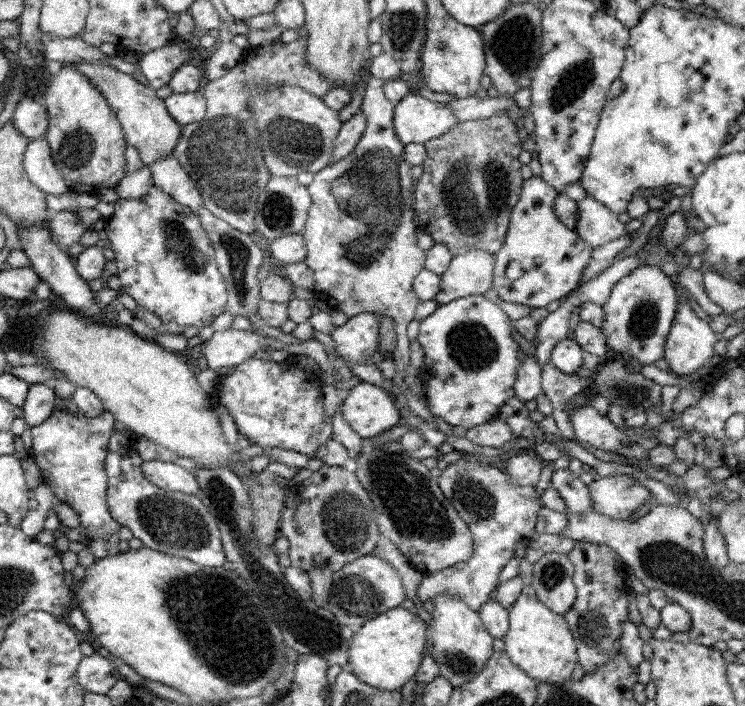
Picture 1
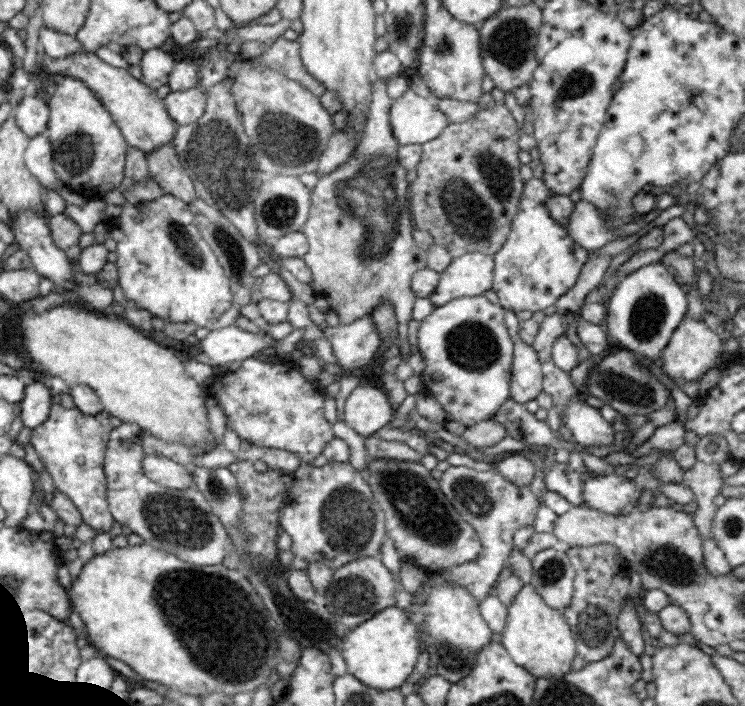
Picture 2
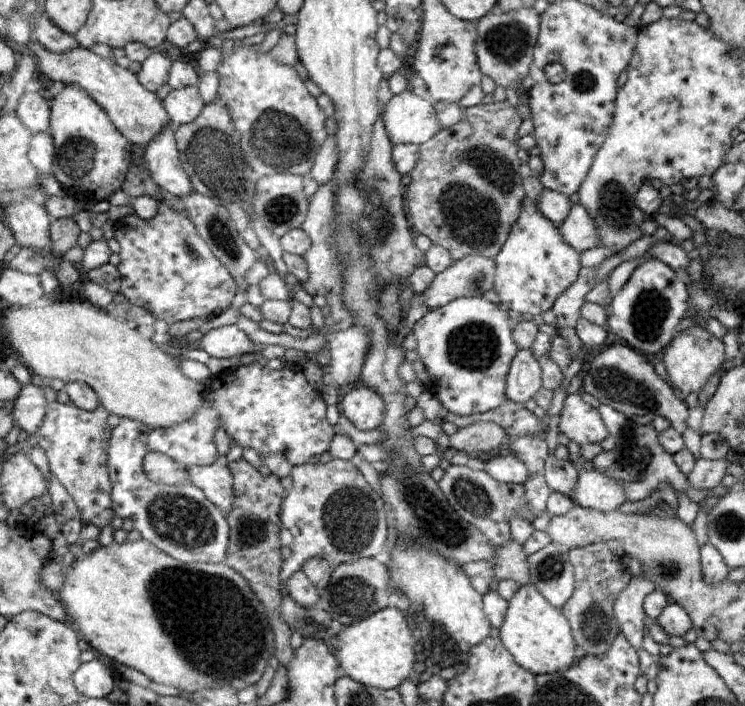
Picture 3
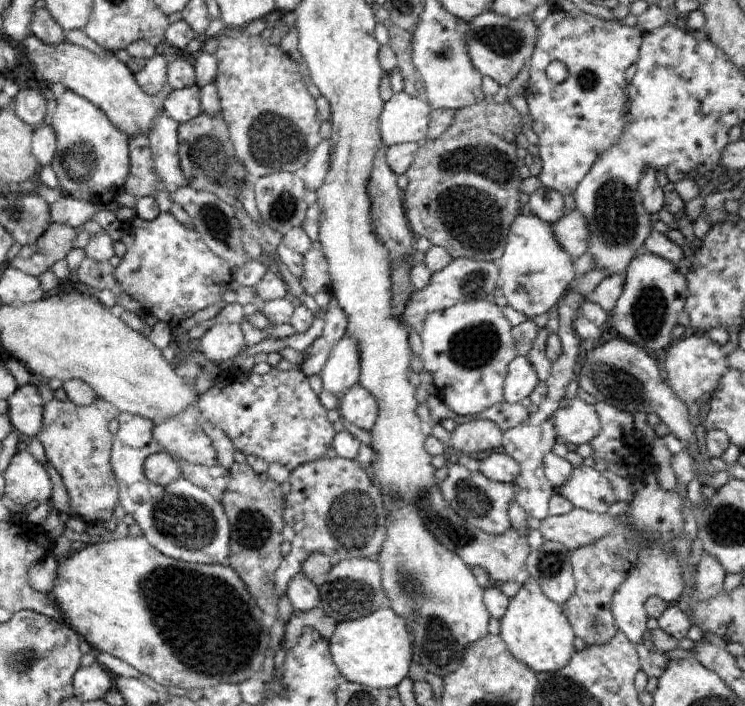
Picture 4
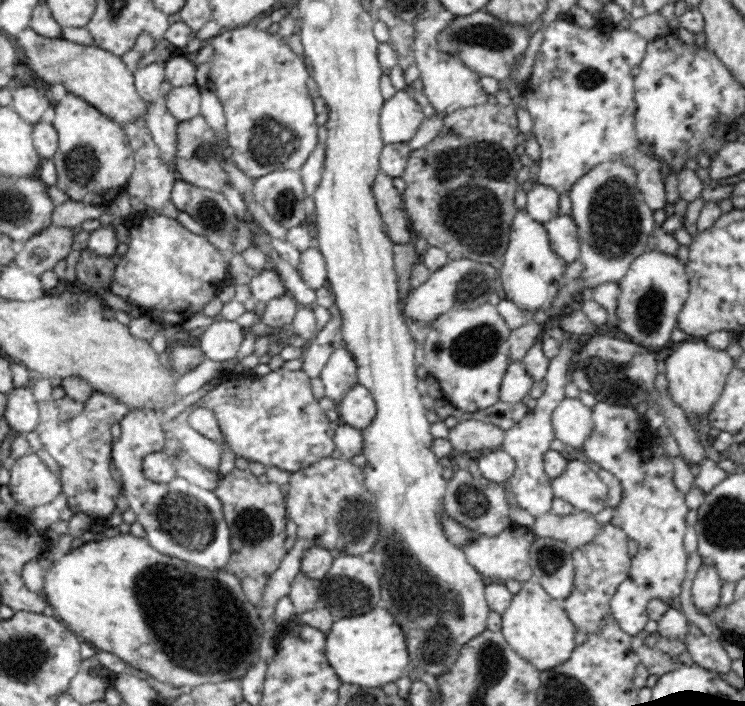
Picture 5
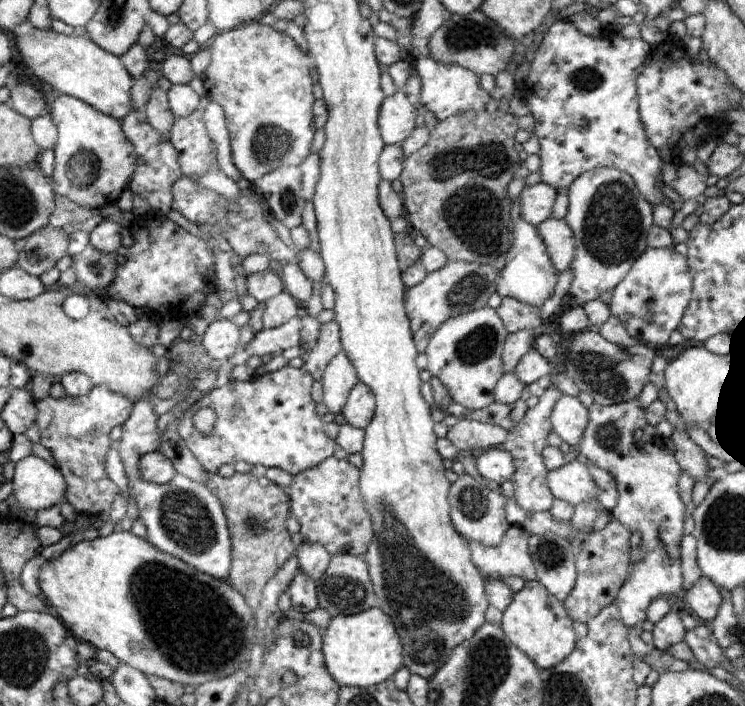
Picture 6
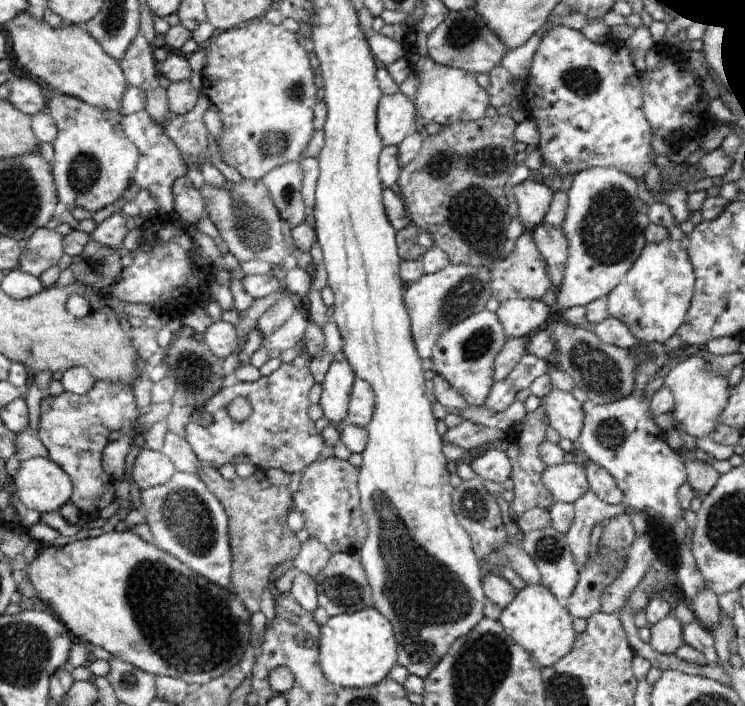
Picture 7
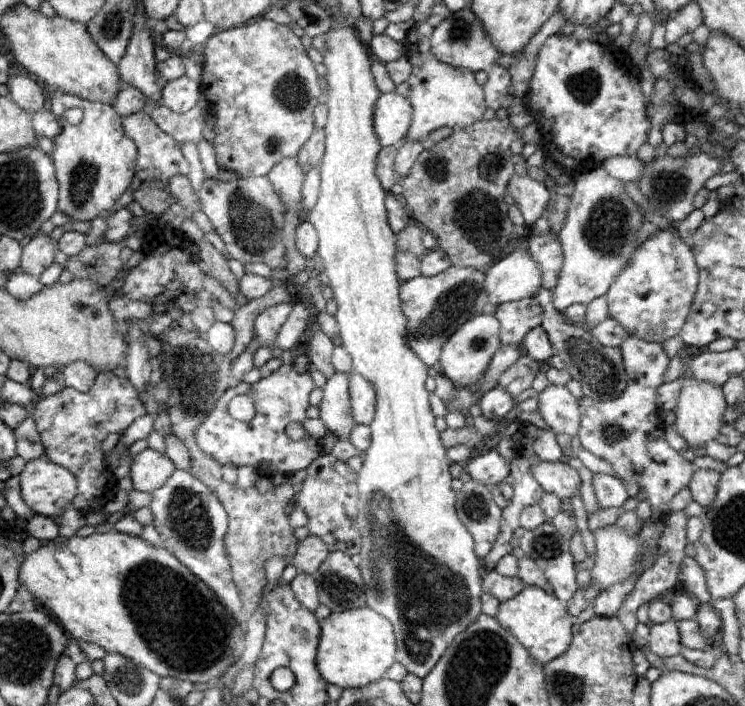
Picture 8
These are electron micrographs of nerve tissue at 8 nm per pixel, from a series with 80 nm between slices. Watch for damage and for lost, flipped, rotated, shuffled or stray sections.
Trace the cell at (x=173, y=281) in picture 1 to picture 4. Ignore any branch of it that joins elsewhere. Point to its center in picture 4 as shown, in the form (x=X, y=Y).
(x=167, y=268)

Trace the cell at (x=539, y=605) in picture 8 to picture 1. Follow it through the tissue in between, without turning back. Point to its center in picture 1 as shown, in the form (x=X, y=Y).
(x=539, y=642)

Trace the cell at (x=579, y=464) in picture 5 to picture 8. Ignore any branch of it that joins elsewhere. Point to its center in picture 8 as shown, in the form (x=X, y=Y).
(x=564, y=481)

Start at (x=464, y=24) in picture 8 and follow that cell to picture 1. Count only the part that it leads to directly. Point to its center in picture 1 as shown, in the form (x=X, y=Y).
(x=513, y=43)

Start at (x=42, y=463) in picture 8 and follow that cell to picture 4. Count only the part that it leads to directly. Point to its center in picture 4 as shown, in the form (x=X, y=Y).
(x=27, y=481)

